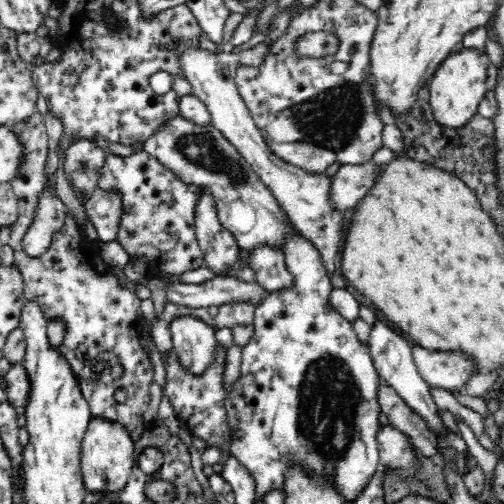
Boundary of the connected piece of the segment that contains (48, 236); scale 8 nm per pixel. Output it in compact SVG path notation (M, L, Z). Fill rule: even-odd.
M46 185L38 195L32 222L21 238L23 252L30 258L42 256L51 245L56 232L64 228L68 212L69 209L56 195L56 190Z

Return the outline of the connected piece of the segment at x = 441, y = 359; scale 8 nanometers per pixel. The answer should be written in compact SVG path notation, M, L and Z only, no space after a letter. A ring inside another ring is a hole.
M418 343L412 346L412 350L415 366L429 386L450 392L454 389L466 390L466 382L474 372L469 358L455 352L437 354Z

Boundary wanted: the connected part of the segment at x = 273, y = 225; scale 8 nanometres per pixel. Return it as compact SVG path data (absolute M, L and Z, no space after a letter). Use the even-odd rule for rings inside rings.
M180 116L162 126L142 146L147 153L156 155L158 161L176 171L182 181L196 183L196 186L214 193L220 222L234 233L240 248L248 253L252 254L262 246L284 253L288 238L294 234L301 236L296 223L258 177L252 164L214 125L192 125Z

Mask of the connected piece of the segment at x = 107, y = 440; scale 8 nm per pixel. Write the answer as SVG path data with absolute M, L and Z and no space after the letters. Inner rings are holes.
M93 417L81 442L80 465L86 491L92 494L120 493L136 465L135 443L121 424Z

